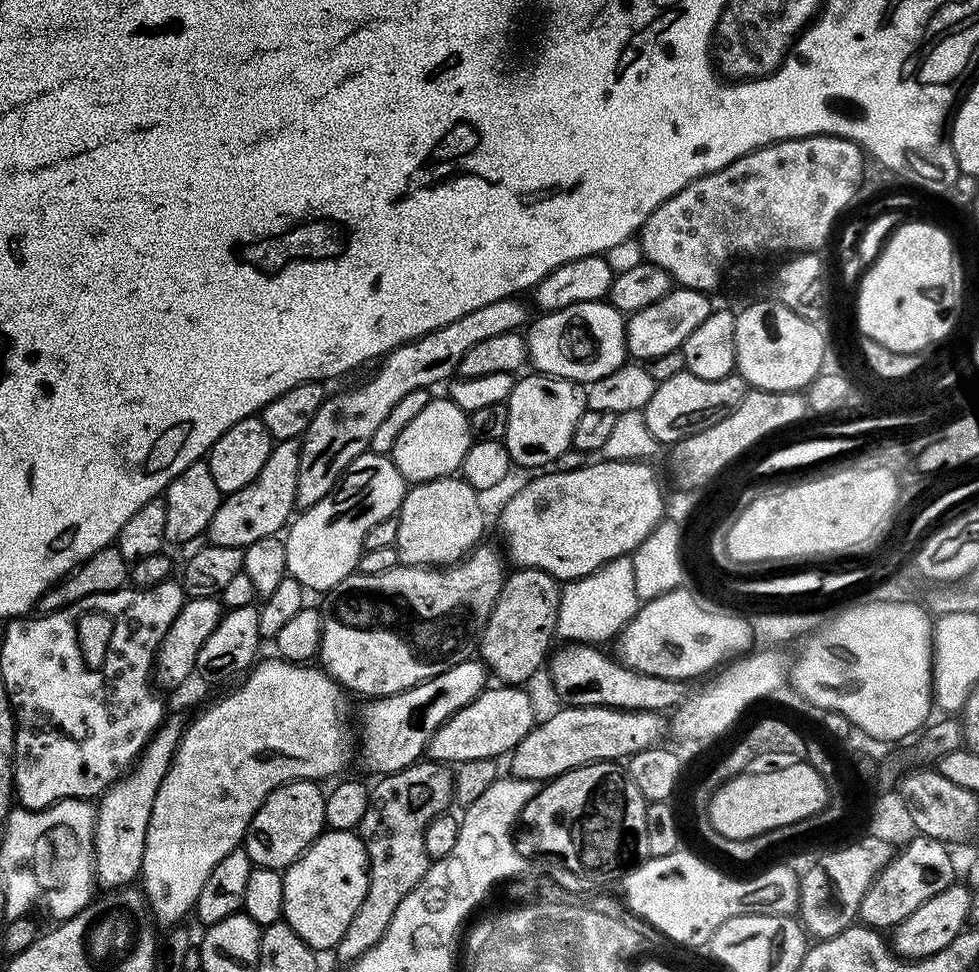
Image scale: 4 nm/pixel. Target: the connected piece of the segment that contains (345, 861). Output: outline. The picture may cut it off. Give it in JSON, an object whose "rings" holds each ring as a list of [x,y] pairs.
{"rings":[[[325,830],[282,875],[282,920],[293,928],[298,938],[317,953],[335,949],[346,934],[350,922],[366,898],[368,855],[355,831]]]}

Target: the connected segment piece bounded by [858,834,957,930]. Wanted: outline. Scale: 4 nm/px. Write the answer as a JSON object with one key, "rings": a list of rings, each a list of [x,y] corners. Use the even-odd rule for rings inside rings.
{"rings":[[[921,834],[914,835],[893,855],[890,863],[876,875],[876,881],[866,890],[860,903],[859,923],[877,930],[897,928],[902,921],[910,918],[910,914],[914,914],[914,910],[918,910],[918,906],[926,906],[926,902],[930,902],[930,898],[934,898],[934,894],[942,894],[942,890],[949,888],[957,879],[956,864],[952,861],[948,850],[950,848],[947,843]]]}

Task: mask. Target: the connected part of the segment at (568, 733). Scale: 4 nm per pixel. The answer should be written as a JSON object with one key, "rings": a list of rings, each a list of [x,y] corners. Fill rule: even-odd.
{"rings":[[[560,706],[549,720],[541,719],[536,727],[518,742],[518,746],[510,753],[512,760],[511,775],[518,780],[534,780],[547,782],[561,776],[566,770],[577,768],[583,764],[598,764],[601,762],[620,762],[632,757],[636,752],[661,743],[660,735],[666,732],[666,720],[659,712],[626,712],[619,708],[574,708]]]}

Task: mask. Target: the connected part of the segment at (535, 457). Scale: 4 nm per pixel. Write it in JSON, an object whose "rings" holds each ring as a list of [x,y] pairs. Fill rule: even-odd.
{"rings":[[[521,375],[507,398],[508,421],[503,441],[515,467],[544,470],[555,465],[559,457],[572,448],[574,426],[578,426],[578,418],[582,418],[588,406],[588,393],[585,385],[574,380],[531,375]]]}

